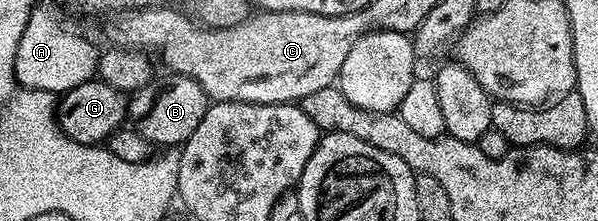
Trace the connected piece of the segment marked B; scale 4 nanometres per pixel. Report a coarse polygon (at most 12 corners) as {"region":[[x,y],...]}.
{"region":[[165,73],[127,99],[127,123],[161,149],[187,141],[211,100]]}

